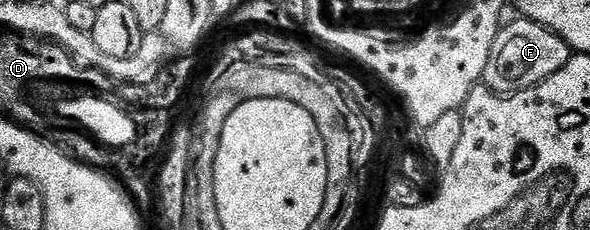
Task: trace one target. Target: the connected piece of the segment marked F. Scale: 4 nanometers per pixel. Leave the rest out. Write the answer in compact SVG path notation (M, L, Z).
M520 17L513 21L513 25L499 28L482 82L498 95L515 95L518 91L535 87L541 81L553 77L557 69L570 61L572 54L571 46L547 27L534 23L532 19Z

